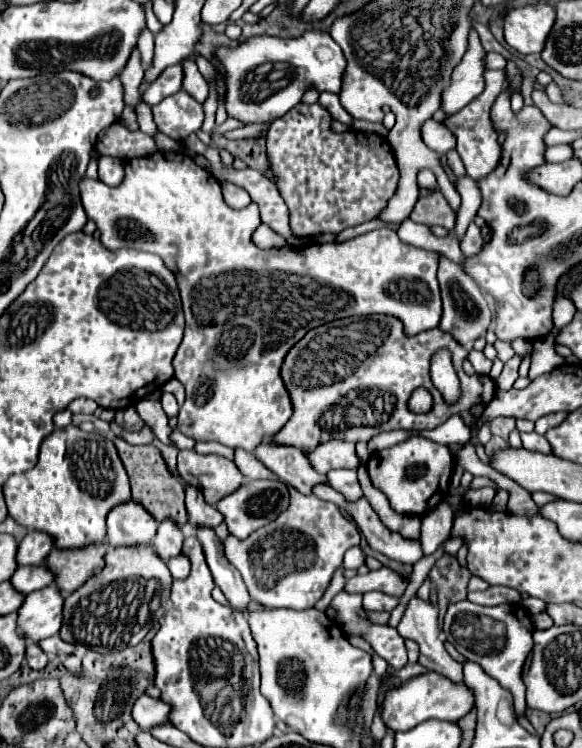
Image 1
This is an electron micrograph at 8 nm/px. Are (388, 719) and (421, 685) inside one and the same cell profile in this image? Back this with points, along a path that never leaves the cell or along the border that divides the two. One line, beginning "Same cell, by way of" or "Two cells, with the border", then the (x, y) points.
Same cell, by way of (394, 702)

